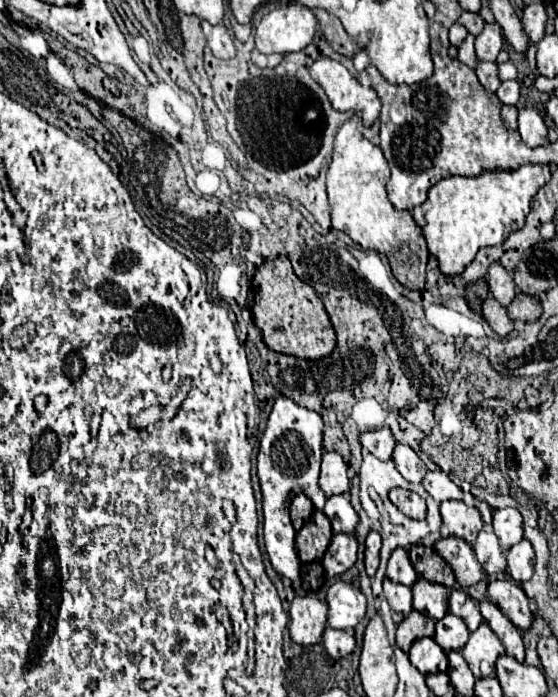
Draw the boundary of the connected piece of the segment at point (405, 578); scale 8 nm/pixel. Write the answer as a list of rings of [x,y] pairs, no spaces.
[[[395,548],[389,562],[387,562],[387,576],[391,582],[401,582],[405,586],[411,586],[417,580],[417,572],[413,570],[407,550]]]

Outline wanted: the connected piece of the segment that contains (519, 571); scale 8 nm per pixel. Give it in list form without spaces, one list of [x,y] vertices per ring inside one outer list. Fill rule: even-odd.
[[[523,538],[519,544],[509,548],[505,552],[505,556],[507,556],[507,572],[515,582],[525,582],[531,578],[533,566],[535,566],[535,562],[533,562],[535,552],[533,552],[533,546],[529,540]]]

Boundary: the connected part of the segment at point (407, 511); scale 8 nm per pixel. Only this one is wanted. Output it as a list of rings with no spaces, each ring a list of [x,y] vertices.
[[[395,488],[395,490],[389,492],[389,498],[399,508],[399,512],[403,512],[405,516],[409,516],[413,520],[423,520],[425,518],[425,500],[419,498],[415,492]]]

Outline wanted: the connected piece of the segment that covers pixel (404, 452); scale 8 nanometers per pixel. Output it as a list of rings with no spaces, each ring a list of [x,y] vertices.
[[[397,444],[393,450],[393,462],[397,466],[397,470],[401,472],[401,476],[413,484],[421,482],[421,478],[427,474],[427,466],[423,464],[423,460],[413,452],[411,446],[405,444]]]

